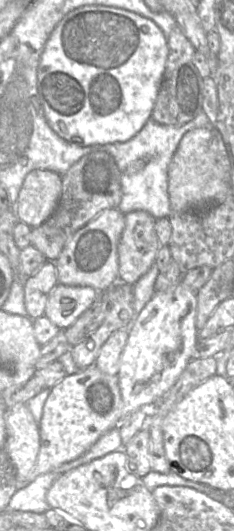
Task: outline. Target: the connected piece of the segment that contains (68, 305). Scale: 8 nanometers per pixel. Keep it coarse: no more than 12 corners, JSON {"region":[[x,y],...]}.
{"region":[[58,283],[45,316],[65,330],[99,293],[89,286]]}

